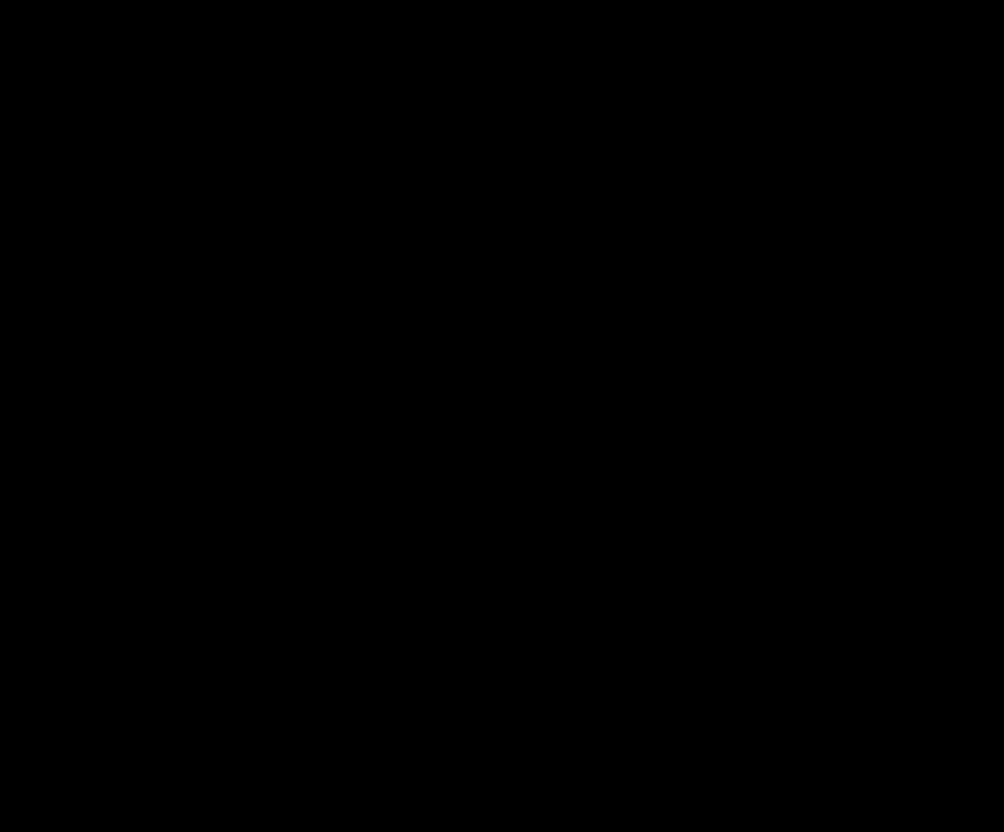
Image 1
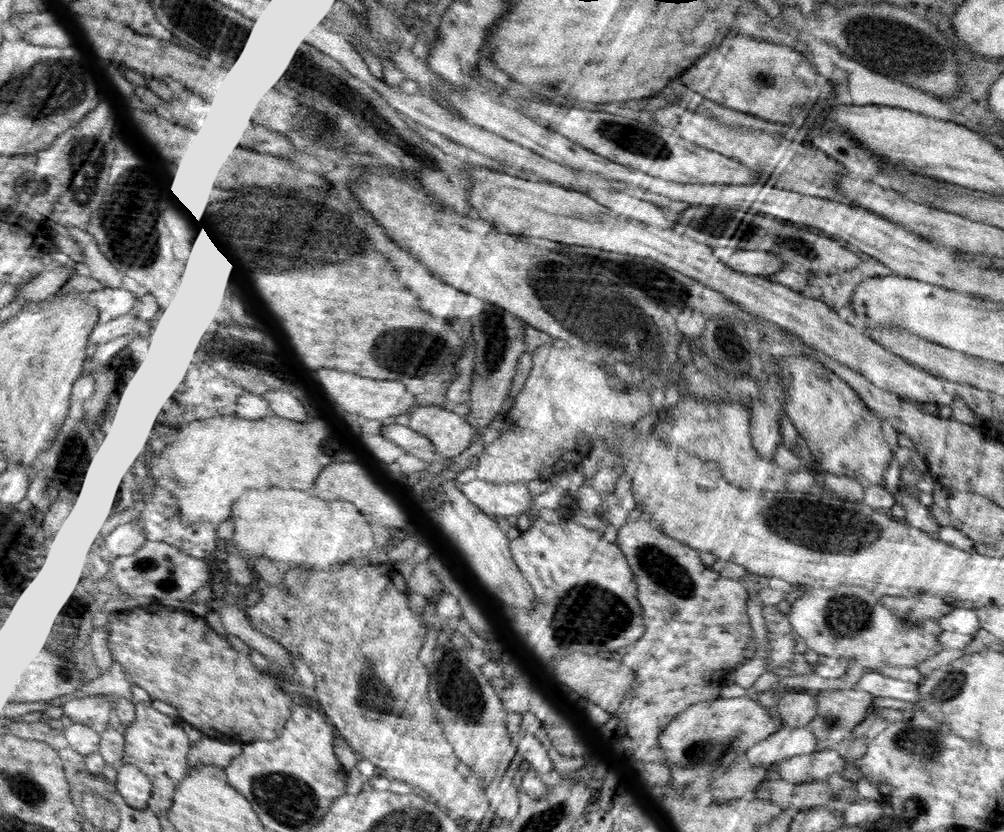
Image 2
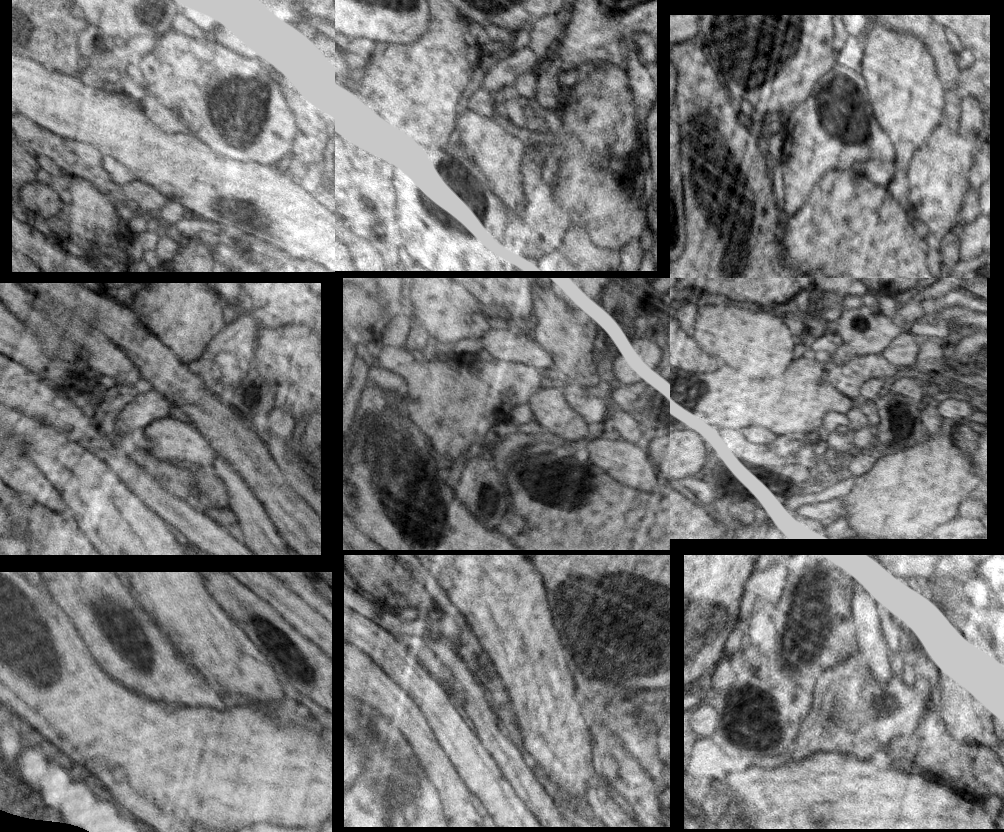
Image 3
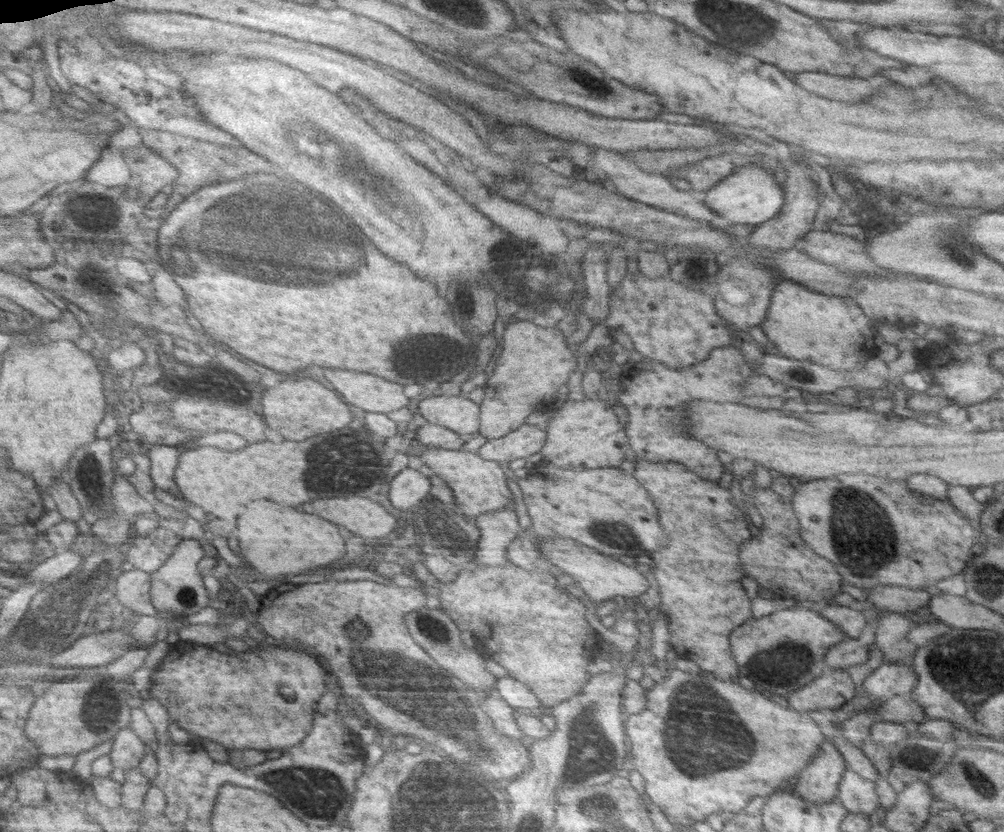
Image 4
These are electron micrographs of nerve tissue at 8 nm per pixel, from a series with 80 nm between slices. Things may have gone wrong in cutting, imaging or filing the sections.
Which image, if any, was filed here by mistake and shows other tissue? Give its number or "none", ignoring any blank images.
none

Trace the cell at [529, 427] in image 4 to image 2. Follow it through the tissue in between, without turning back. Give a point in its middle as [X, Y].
[495, 499]

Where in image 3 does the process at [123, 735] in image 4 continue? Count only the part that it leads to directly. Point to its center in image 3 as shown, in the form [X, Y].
[981, 237]

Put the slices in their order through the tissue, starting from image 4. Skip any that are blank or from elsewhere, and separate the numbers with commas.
4, 3, 2

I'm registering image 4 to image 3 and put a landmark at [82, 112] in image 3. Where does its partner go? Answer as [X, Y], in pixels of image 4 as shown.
[1000, 461]

